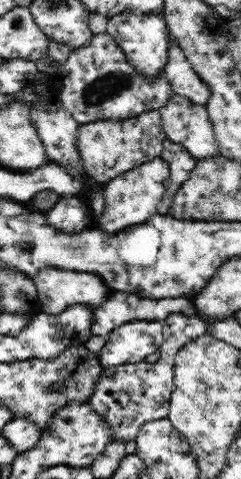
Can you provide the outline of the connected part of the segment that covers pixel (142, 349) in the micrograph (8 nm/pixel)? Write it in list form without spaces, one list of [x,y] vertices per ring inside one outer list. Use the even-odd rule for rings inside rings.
[[[133,321],[117,326],[106,338],[105,347],[97,354],[103,370],[124,364],[135,364],[161,349],[162,321]]]

